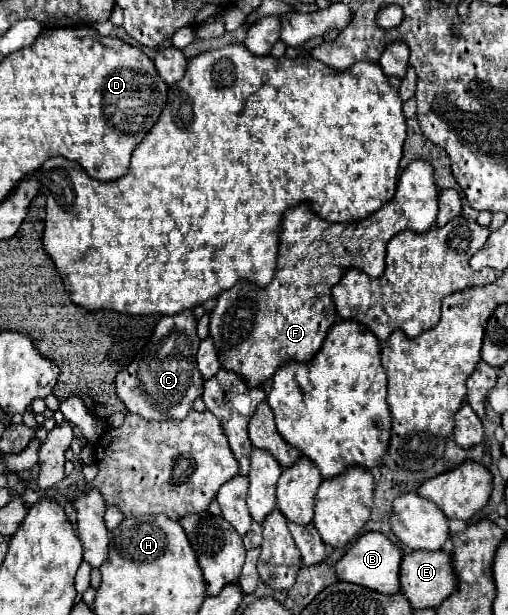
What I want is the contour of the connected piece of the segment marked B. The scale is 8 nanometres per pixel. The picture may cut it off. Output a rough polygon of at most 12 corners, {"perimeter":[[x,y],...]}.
{"perimeter":[[366,532],[336,574],[382,594],[400,592],[402,550]]}

